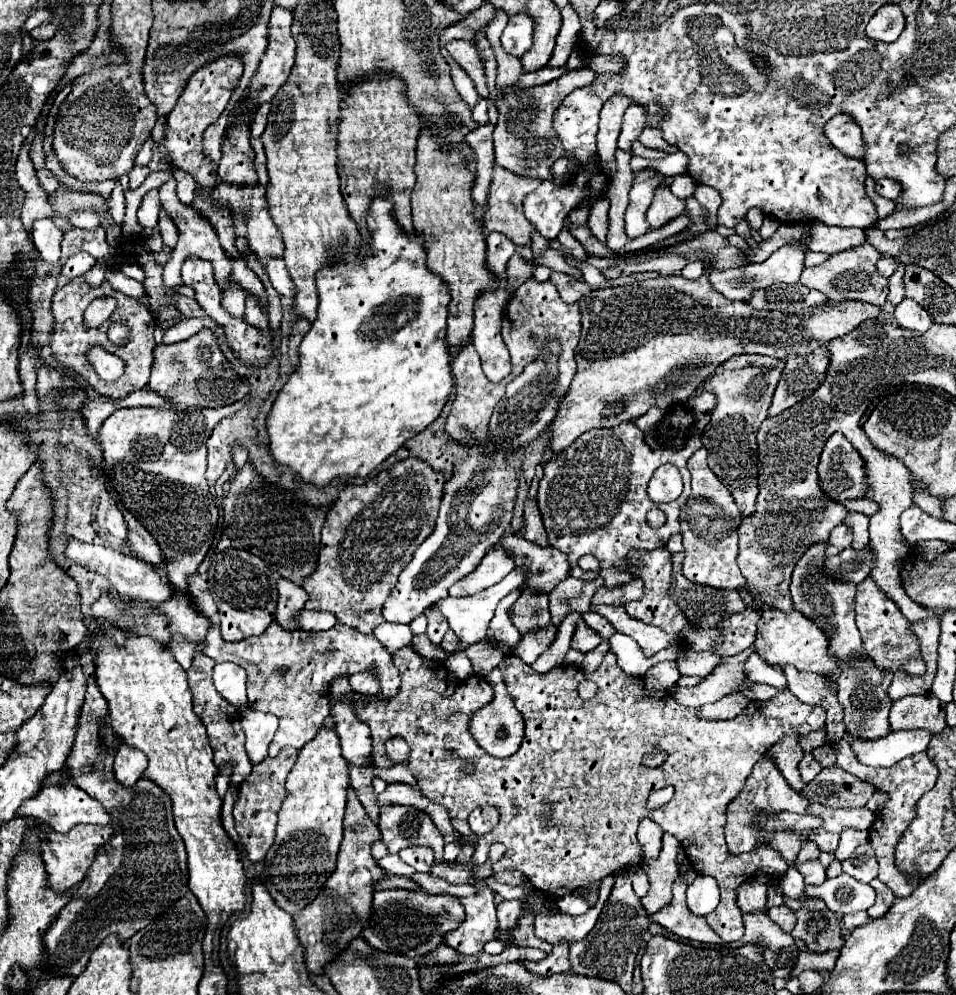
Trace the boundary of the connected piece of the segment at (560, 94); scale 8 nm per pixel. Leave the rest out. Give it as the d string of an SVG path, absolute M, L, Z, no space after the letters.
M588 66L578 70L566 70L558 79L536 86L536 88L524 88L524 90L508 90L504 98L496 100L500 118L494 128L494 164L506 168L512 174L526 176L526 178L540 178L550 180L552 172L550 166L556 158L564 156L562 146L556 140L556 132L552 128L552 116L562 100L578 86L586 86L596 78L595 72Z

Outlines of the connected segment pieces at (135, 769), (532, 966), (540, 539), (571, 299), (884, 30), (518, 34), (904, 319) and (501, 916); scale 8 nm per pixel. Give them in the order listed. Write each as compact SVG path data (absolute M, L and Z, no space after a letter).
M120 744L114 760L114 776L122 786L134 786L136 780L144 774L148 758L144 752L138 752L126 744Z
M558 944L554 946L554 950L548 954L546 960L540 962L524 962L526 968L534 974L540 976L550 976L556 972L568 972L570 970L570 962L568 962L568 944Z
M542 466L536 468L536 476L530 484L530 492L528 492L528 500L524 504L524 528L522 528L522 536L538 546L546 546L548 538L546 538L546 530L542 526L542 518L538 512L538 504L536 504L536 490L538 490L538 482L542 478Z
M552 272L550 280L556 284L558 294L566 304L574 304L580 296L584 296L588 290L592 290L588 284L576 280L576 278L568 276L568 274L560 274L560 272Z
M884 4L868 22L866 34L880 42L894 42L904 30L904 14L898 4Z
M520 12L510 16L508 26L500 36L500 42L508 54L520 58L532 46L532 38L534 38L534 18Z
M904 298L894 312L894 318L898 322L898 326L902 328L910 328L910 330L918 330L918 332L926 332L932 324L930 314L916 302L910 298Z
M510 900L510 902L502 902L496 906L496 914L498 921L498 936L508 938L512 934L512 930L518 926L520 915L525 912L524 902L520 900Z

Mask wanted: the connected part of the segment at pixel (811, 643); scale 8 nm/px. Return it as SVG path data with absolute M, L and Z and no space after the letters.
M772 608L762 610L758 634L754 640L754 652L776 668L786 668L786 664L790 664L794 668L808 668L808 672L816 674L836 674L840 670L838 662L828 656L828 638L814 622L806 620L806 616L796 610L790 614Z

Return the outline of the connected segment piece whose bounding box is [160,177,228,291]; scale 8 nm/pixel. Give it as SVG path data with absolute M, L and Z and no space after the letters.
M173 177L160 186L160 202L162 202L162 208L172 216L172 220L174 220L178 232L180 232L178 244L176 244L176 248L174 248L174 252L172 252L172 256L170 256L170 260L168 260L168 264L164 266L164 288L166 288L167 291L178 288L182 283L181 267L190 254L202 254L202 256L206 256L206 258L212 262L214 268L220 266L222 262L228 262L228 256L220 256L220 250L224 250L224 248L220 248L220 246L208 246L208 238L210 238L210 236L216 236L216 240L218 240L218 234L216 234L214 226L212 226L198 210L194 210L192 206L180 202L180 198L178 198L178 194L176 194L176 181Z

